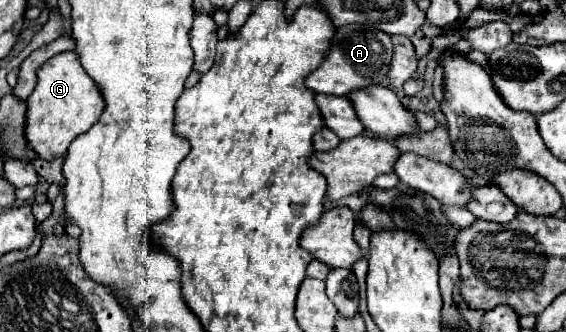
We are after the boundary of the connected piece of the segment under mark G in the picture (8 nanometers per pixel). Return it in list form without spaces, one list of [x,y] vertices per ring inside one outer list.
[[[65,51],[49,59],[37,71],[37,85],[27,99],[27,141],[41,159],[65,157],[71,141],[85,133],[103,113],[105,103],[99,85],[87,75],[75,51]]]

